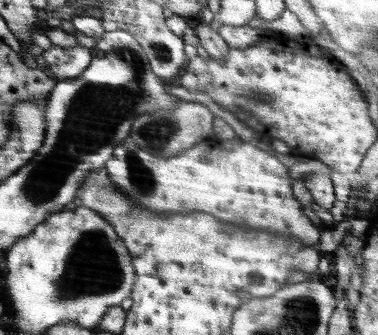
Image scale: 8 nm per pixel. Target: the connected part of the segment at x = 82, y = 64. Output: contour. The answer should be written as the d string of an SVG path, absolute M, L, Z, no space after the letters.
M53 44L41 58L60 81L76 79L84 75L92 65L95 54L86 46L58 46Z

